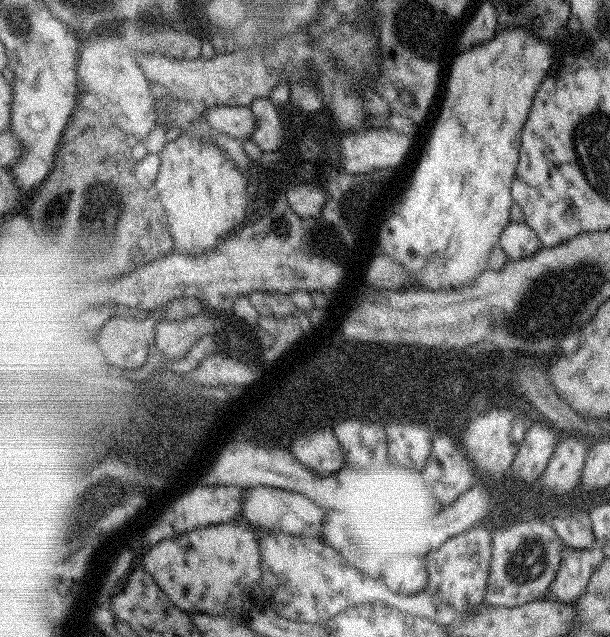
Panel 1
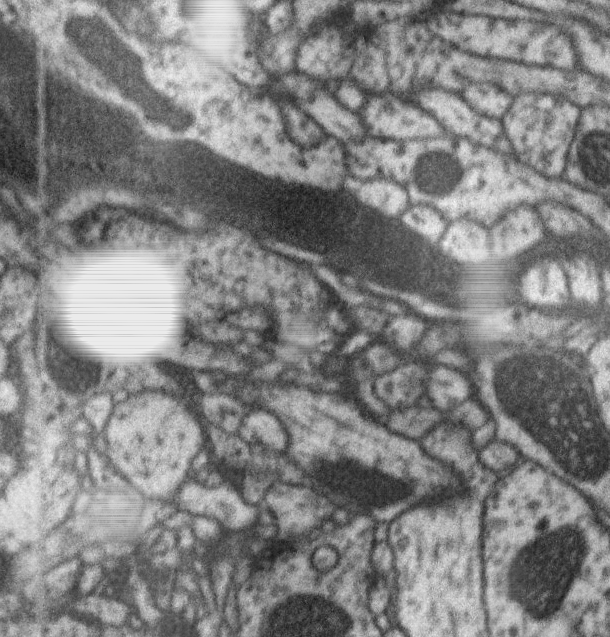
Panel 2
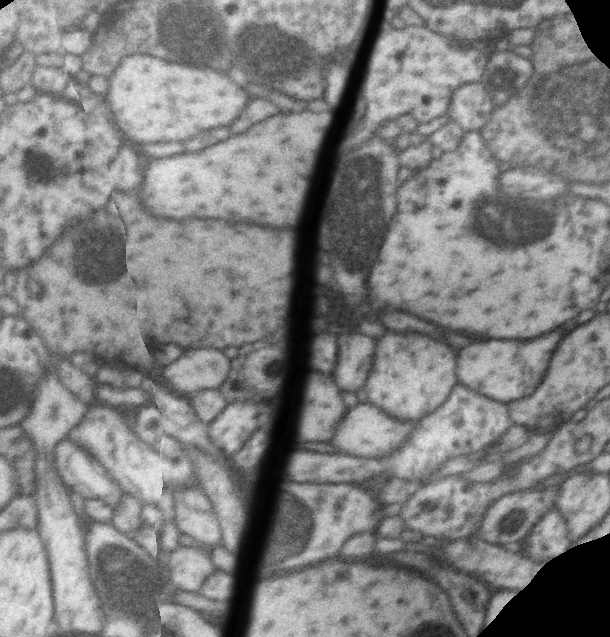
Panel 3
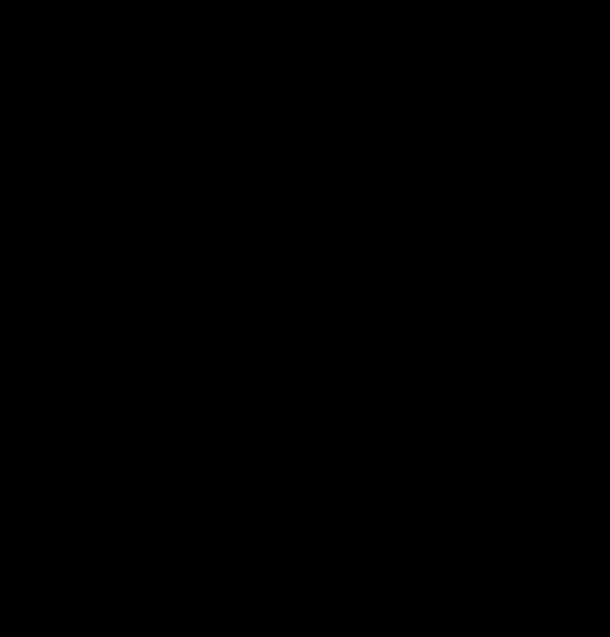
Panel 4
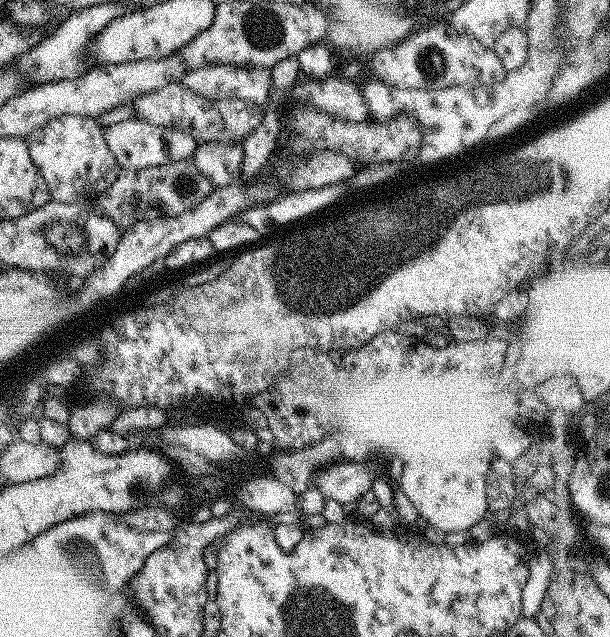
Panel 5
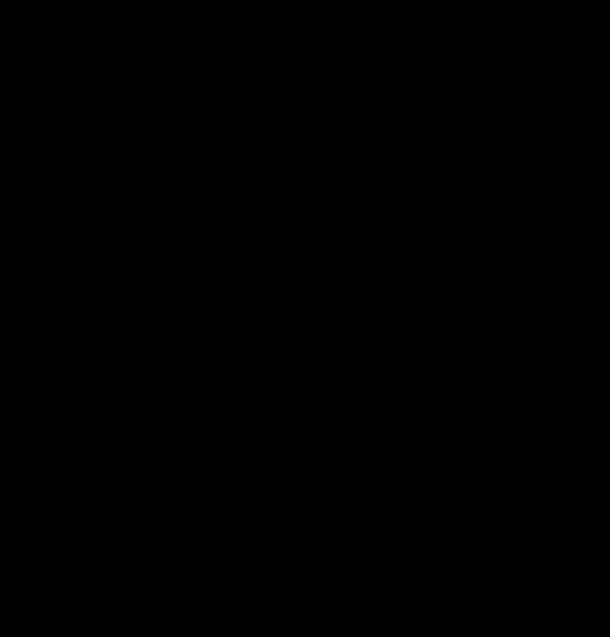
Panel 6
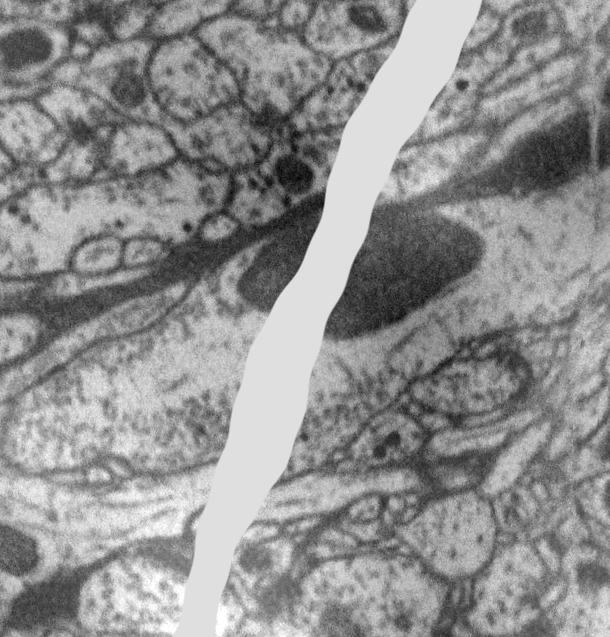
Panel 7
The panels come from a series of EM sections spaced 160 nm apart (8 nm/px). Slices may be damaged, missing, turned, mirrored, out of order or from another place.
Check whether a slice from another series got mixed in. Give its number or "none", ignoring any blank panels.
3

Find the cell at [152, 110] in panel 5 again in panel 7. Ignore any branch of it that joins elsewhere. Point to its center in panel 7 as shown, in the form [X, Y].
[188, 80]

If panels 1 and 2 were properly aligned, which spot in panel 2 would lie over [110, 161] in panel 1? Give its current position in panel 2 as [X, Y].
[61, 412]

